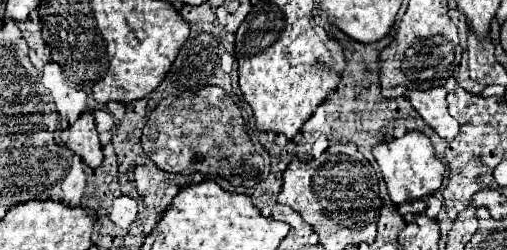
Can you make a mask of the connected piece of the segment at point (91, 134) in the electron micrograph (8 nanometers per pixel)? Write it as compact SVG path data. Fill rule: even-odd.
M91 112L81 114L75 120L75 124L71 124L67 130L63 130L61 140L75 154L79 154L89 168L97 168L103 162L99 134L97 134L97 128L95 128Z

